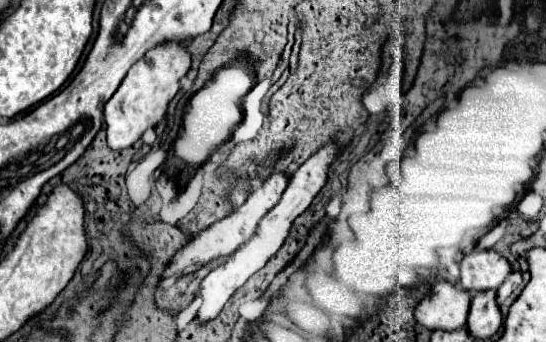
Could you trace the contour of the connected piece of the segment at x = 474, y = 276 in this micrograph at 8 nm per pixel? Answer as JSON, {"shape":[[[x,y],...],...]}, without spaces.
{"shape":[[[473,250],[461,260],[461,288],[471,296],[483,290],[499,290],[511,272],[507,258],[495,250]]]}

